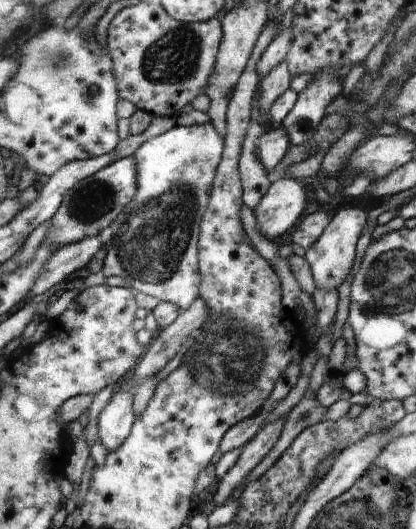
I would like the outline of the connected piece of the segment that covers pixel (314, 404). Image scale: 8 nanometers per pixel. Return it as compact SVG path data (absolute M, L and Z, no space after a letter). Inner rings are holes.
M304 394L300 402L287 414L287 419L283 425L283 432L279 436L279 440L275 442L275 446L262 458L261 462L252 468L246 478L243 479L241 484L231 492L229 498L225 500L223 505L231 504L238 500L243 493L243 490L250 482L257 480L261 477L282 455L282 453L289 448L293 440L305 428L320 423L327 408L318 401L316 394Z

